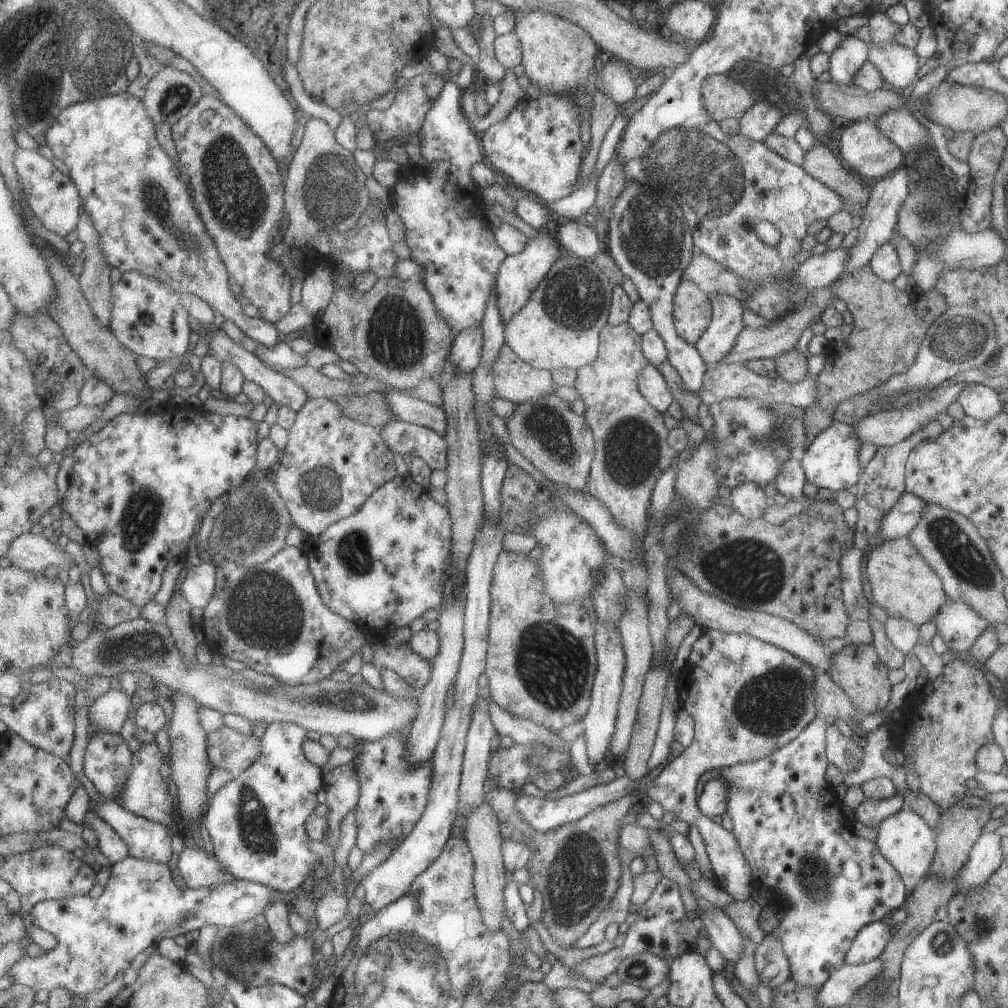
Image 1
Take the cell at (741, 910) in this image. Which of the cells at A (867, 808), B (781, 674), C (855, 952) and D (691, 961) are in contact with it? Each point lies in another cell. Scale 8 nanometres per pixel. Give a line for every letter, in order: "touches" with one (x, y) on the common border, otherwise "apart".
A: apart
B: touches (741, 900)
C: apart
D: apart

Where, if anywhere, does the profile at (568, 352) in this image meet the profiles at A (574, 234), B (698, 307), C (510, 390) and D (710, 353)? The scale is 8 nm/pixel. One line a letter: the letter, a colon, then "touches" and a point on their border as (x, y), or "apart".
A: touches (576, 256)
B: apart
C: touches (524, 361)
D: apart

